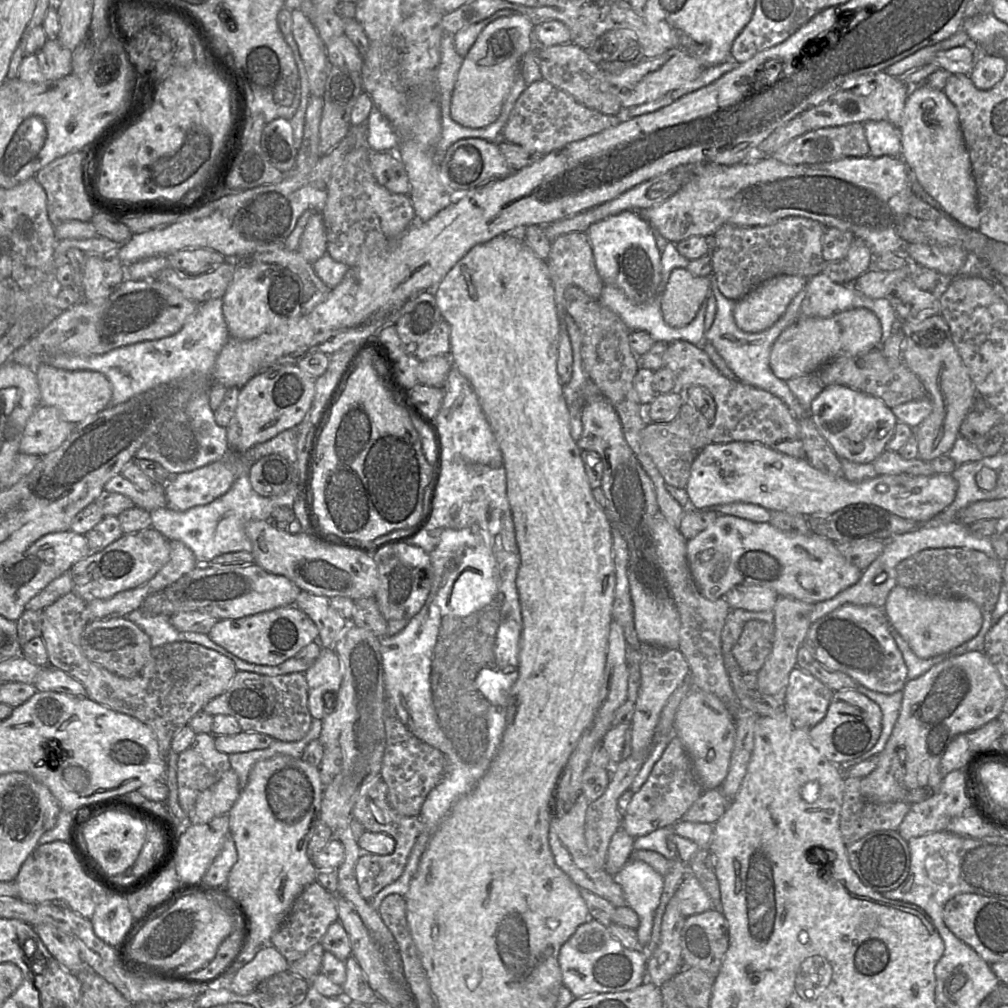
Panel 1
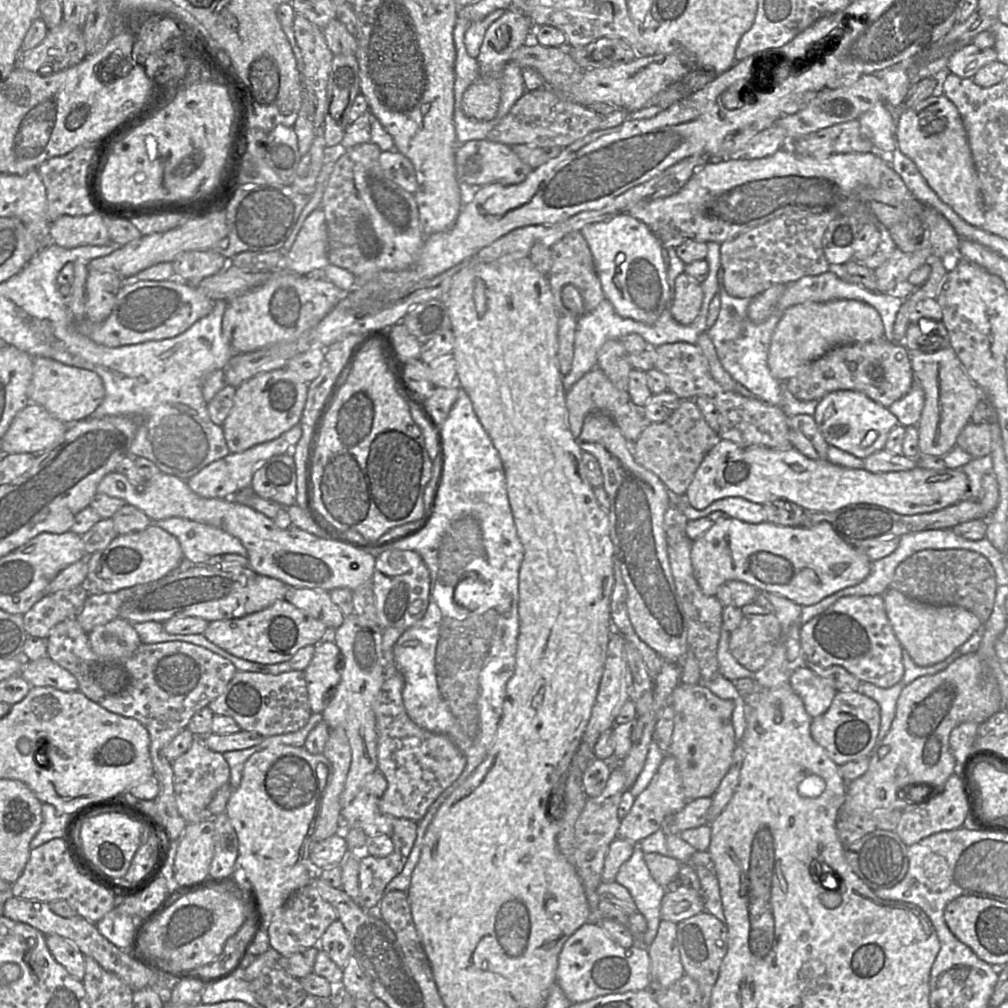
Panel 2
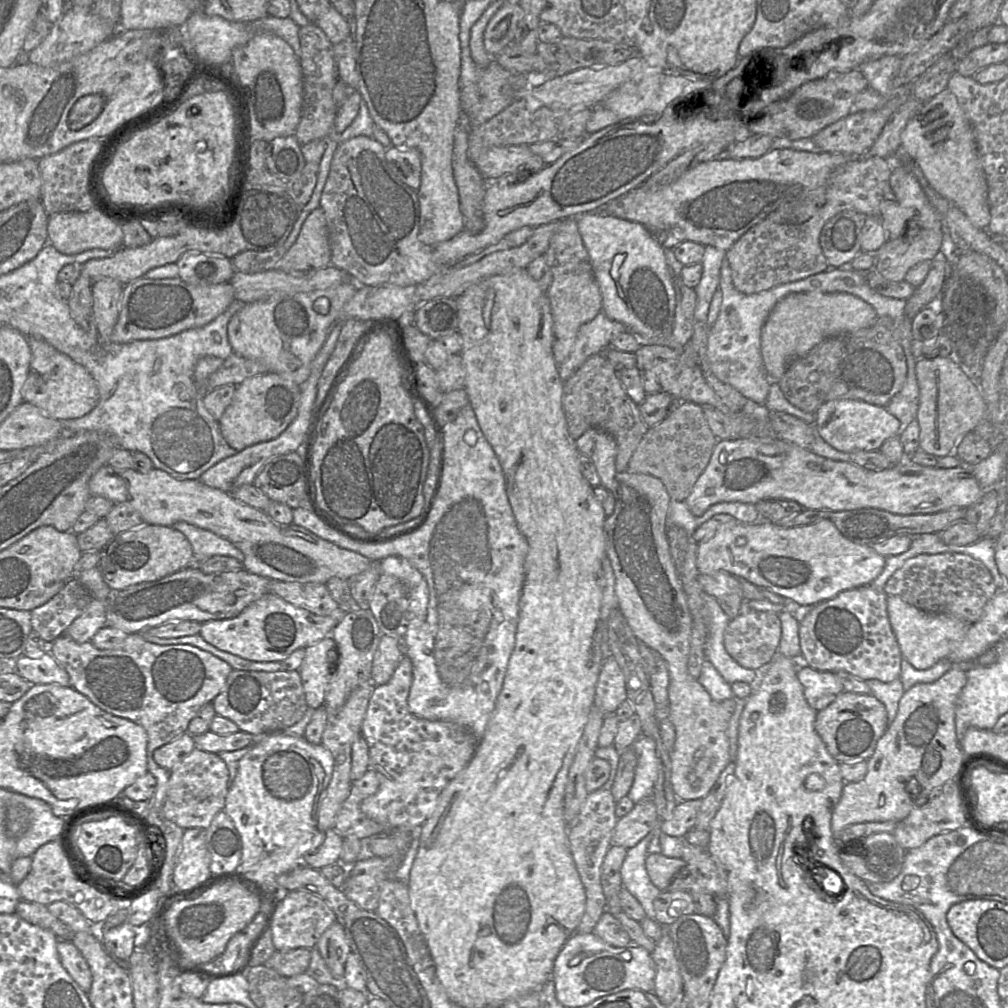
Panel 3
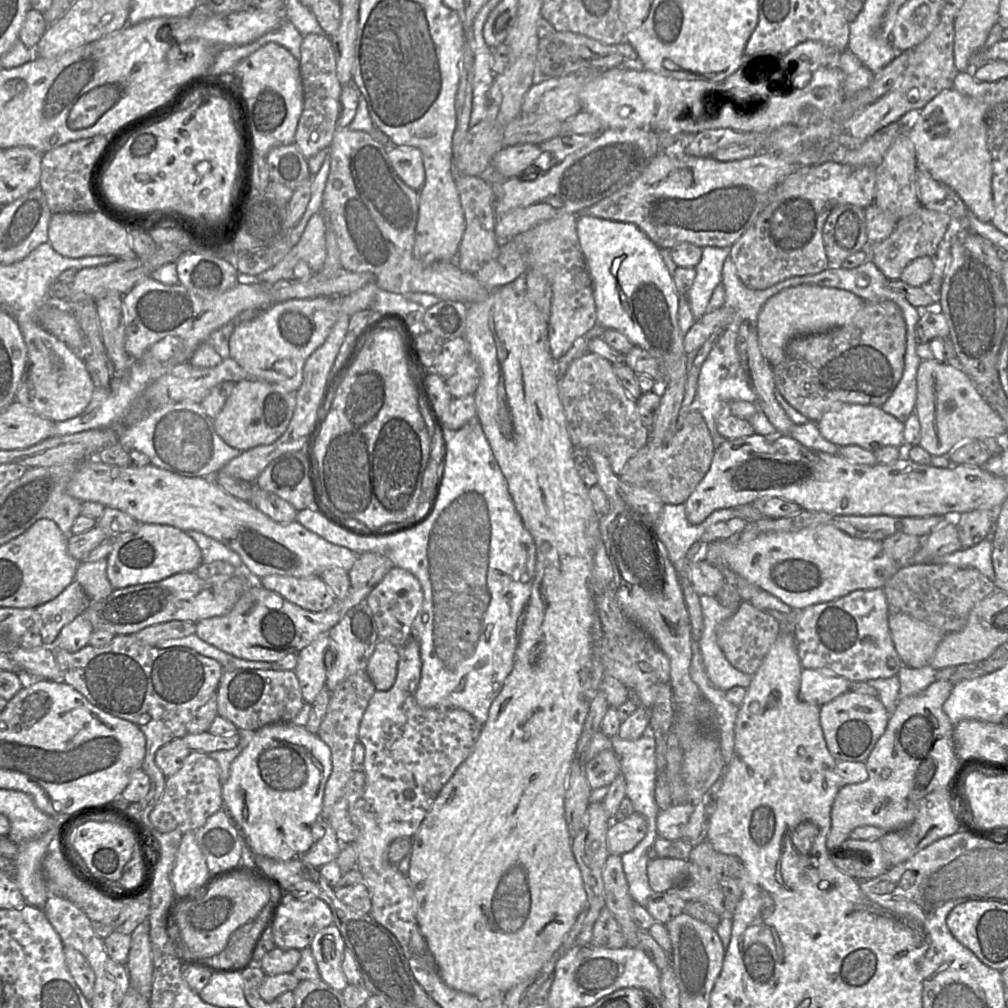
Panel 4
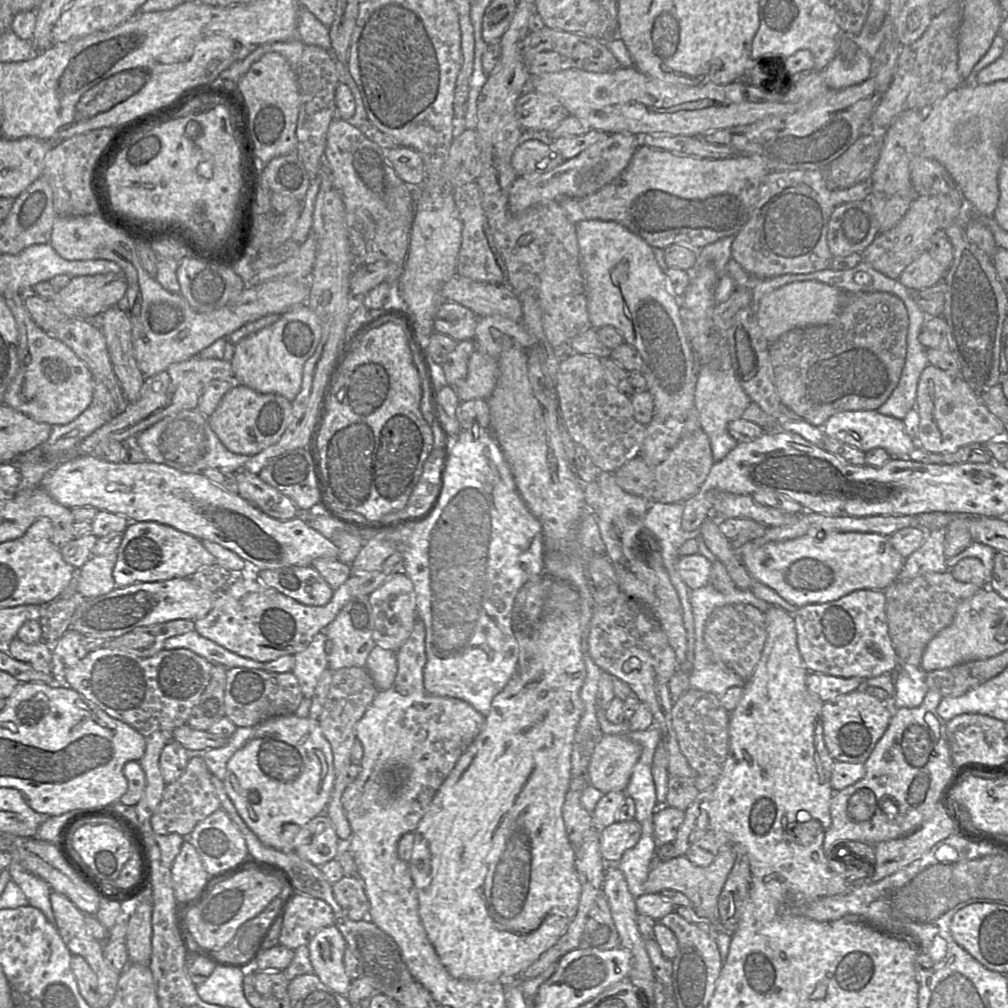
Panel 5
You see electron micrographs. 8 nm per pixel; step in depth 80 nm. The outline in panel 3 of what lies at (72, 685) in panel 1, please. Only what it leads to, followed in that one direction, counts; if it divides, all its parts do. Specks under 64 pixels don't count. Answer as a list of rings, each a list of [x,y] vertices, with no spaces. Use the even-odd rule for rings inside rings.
[[[49,651],[35,658],[22,654],[12,665],[9,665],[9,668],[14,668],[21,677],[31,684],[70,686],[68,673]]]

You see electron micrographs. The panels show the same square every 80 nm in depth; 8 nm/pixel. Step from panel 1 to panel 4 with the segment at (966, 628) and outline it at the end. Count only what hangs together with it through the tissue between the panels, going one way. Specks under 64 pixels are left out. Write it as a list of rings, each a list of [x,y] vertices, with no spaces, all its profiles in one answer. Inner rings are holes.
[[[904,613],[889,614],[888,625],[902,665],[910,668],[929,665],[939,643],[947,634]]]

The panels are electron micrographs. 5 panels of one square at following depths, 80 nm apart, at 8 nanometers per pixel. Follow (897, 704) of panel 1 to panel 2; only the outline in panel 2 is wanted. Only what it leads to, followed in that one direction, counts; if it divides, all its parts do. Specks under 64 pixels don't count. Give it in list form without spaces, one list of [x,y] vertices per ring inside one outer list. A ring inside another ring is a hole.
[[[860,682],[858,686],[857,692],[873,699],[880,706],[880,729],[876,743],[881,742],[890,730],[896,714],[897,700],[903,688],[902,682],[890,688],[880,688],[867,682]]]

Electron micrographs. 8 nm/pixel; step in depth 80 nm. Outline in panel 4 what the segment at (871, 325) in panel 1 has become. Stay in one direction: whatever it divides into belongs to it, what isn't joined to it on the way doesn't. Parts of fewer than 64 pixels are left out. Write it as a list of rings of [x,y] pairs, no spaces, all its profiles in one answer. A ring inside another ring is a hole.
[[[811,284],[786,288],[770,297],[759,312],[757,331],[761,352],[774,367],[783,360],[785,347],[792,338],[843,326],[853,319],[863,304],[860,297],[842,289]]]

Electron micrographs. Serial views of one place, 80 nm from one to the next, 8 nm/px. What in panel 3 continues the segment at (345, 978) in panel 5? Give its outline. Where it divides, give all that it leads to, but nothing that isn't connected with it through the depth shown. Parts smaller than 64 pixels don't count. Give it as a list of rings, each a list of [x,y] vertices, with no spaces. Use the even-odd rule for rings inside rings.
[[[335,921],[321,935],[316,946],[337,982],[341,983],[344,966],[351,949],[342,925]]]

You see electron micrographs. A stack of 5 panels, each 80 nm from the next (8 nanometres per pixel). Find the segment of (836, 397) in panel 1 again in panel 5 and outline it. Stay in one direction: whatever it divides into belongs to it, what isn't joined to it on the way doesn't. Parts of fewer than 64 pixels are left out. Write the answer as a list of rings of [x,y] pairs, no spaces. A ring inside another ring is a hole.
[[[876,410],[845,411],[831,416],[822,427],[826,436],[868,452],[876,448],[885,449],[891,458],[908,459],[918,446],[905,430],[903,420],[882,415]]]

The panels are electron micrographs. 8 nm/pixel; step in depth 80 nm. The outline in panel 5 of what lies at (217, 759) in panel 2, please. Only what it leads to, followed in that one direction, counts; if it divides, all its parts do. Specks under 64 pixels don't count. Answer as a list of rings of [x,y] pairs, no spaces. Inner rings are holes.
[[[192,755],[184,773],[165,786],[162,799],[151,817],[153,831],[159,835],[178,834],[188,837],[198,823],[221,809],[211,776],[201,755]]]

